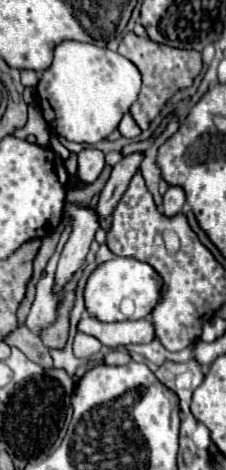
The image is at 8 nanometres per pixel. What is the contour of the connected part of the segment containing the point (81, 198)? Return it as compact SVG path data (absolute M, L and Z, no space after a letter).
M105 166L103 172L101 172L101 176L99 176L93 184L89 184L89 186L83 188L83 190L69 190L69 192L67 192L67 200L69 200L69 202L77 202L77 204L91 204L91 202L95 202L95 198L99 196L99 192L101 192L103 186L105 186L109 174L111 174L111 166Z

